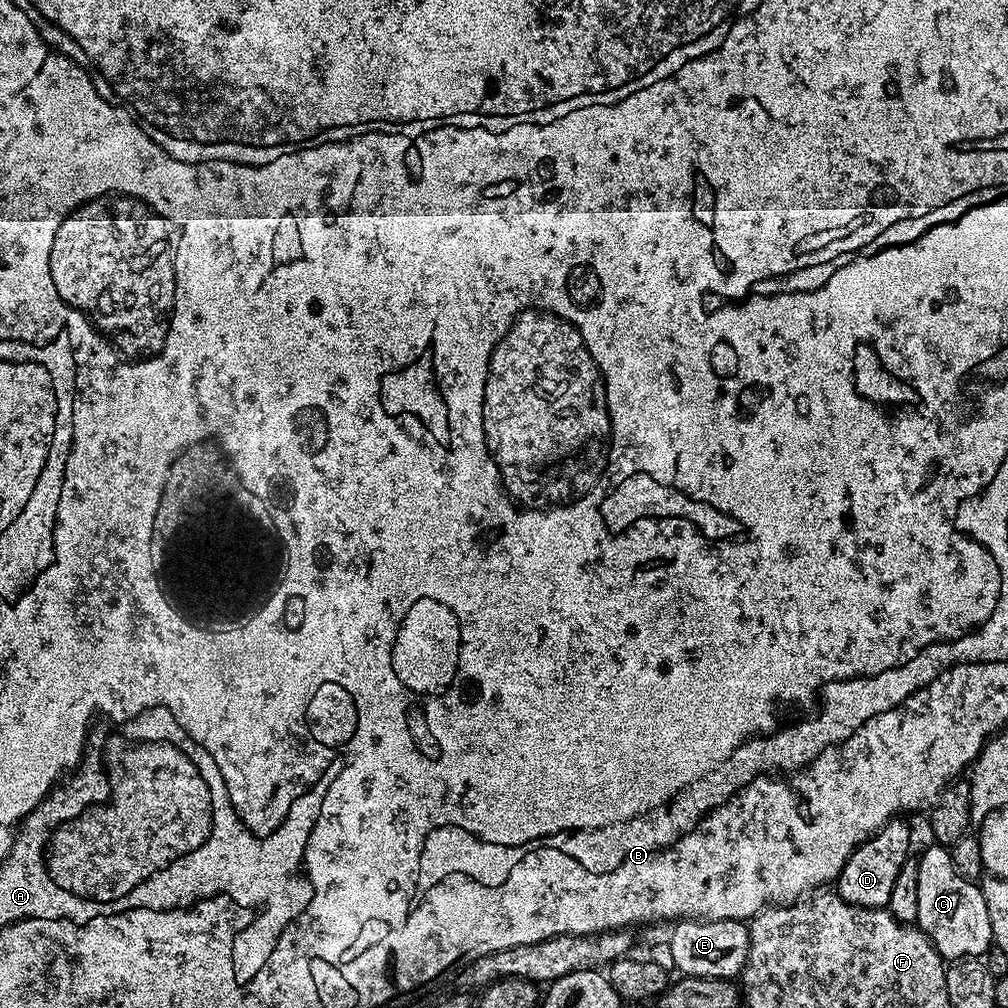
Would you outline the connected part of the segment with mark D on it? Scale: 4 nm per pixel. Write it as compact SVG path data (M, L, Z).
M907 819L887 820L868 840L858 845L854 854L850 854L834 881L834 891L846 902L867 908L888 907L890 890L894 890L894 878L898 878L898 870L902 870L910 858L911 852L908 851L912 848L912 828L904 820Z

